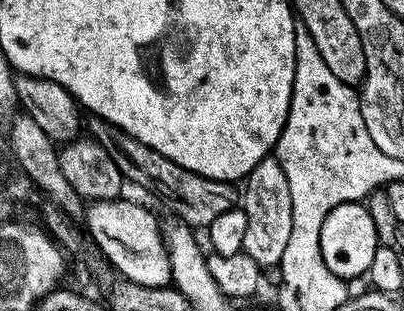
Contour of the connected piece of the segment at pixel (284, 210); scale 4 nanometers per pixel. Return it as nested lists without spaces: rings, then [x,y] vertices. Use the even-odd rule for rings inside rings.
[[[276,156],[263,158],[244,178],[243,208],[247,215],[244,253],[255,259],[262,270],[268,271],[272,265],[273,268],[280,266],[283,250],[291,240],[291,187],[287,187],[287,175],[283,175],[283,167]]]

